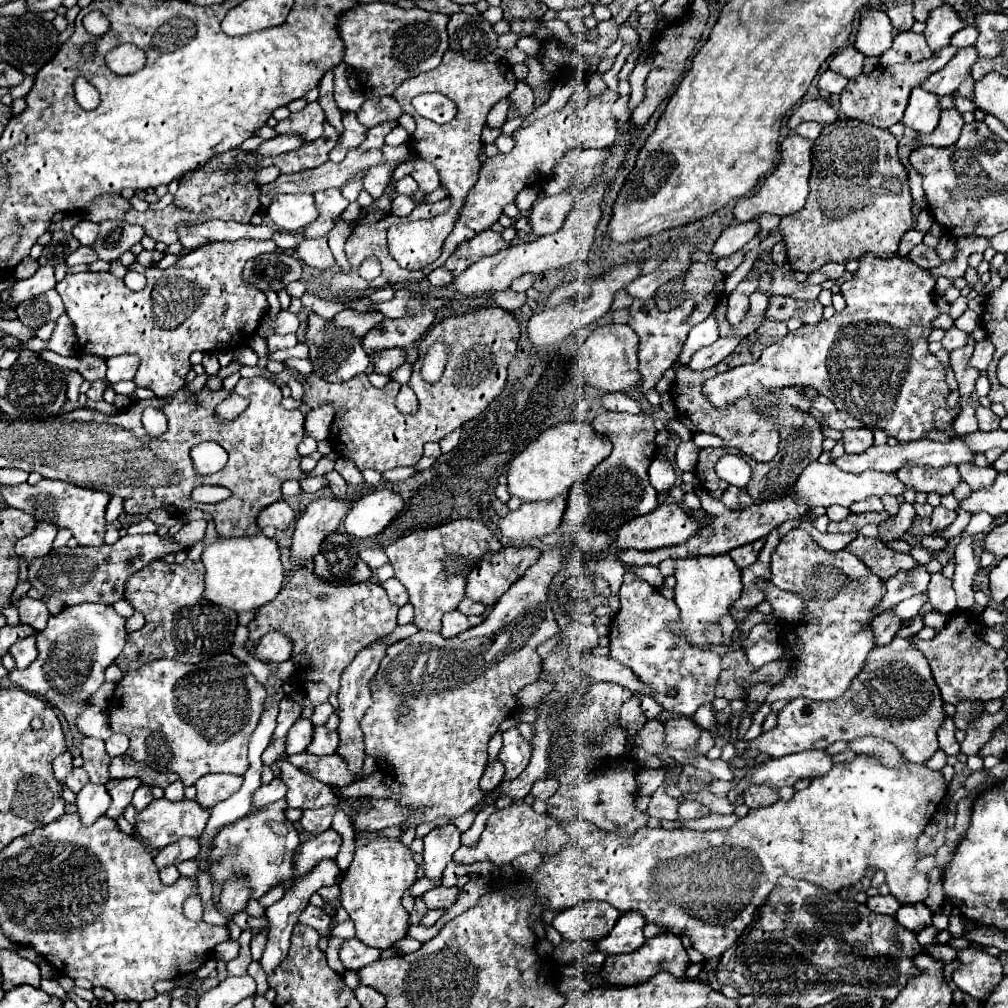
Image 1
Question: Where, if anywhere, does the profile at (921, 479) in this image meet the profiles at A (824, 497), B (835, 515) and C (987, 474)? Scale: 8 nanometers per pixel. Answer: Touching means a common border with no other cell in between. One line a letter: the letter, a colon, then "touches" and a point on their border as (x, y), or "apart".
A: touches (899, 480)
B: apart
C: touches (959, 472)

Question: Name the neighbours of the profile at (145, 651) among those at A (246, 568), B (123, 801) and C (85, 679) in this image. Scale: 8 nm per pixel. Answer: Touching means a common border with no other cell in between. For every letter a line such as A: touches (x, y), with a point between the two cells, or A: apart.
A: touches (208, 599)
B: apart
C: touches (123, 647)

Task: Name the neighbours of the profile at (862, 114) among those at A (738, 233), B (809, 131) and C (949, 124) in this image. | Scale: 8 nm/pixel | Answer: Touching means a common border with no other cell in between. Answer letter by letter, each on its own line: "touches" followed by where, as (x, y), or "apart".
A: apart
B: apart
C: apart

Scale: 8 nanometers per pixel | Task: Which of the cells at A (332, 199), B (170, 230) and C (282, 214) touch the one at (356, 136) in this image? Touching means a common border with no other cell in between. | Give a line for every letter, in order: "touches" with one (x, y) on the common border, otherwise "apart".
A: apart
B: touches (333, 147)
C: apart

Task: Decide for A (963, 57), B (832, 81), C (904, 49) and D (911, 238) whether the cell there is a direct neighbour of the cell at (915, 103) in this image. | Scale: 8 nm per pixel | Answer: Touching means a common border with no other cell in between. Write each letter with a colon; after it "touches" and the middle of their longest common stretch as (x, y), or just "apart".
A: touches (930, 91)
B: apart
C: apart
D: apart

